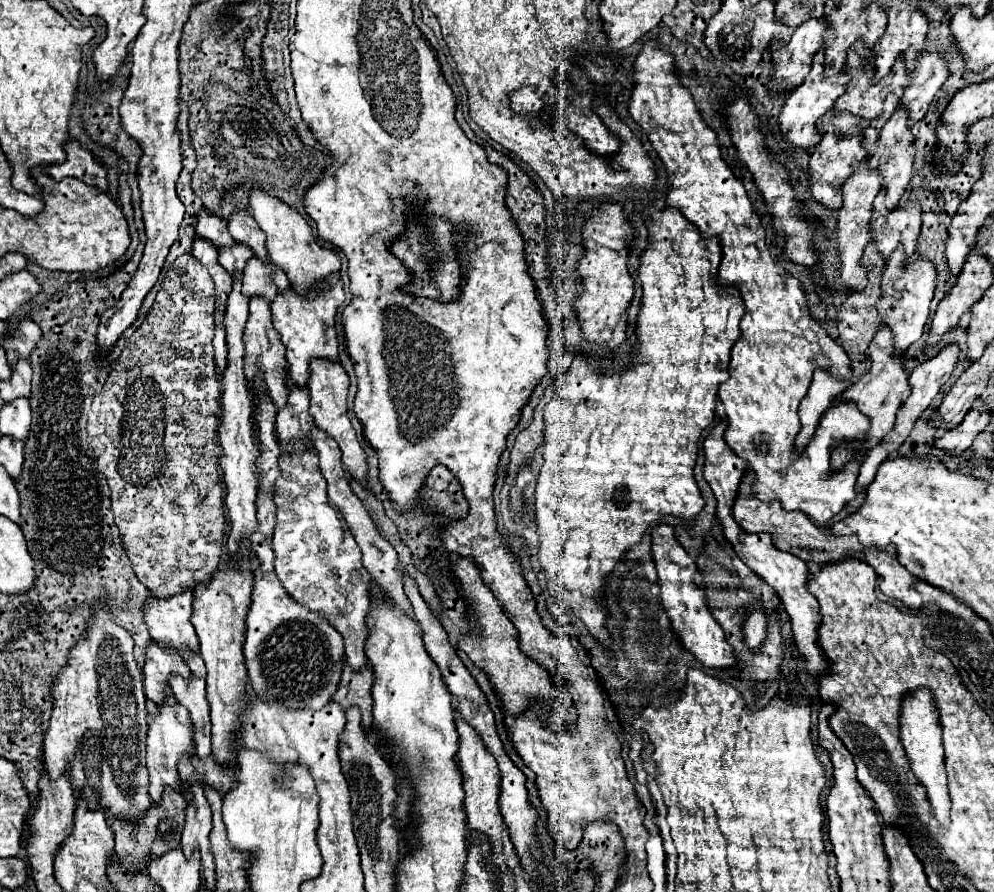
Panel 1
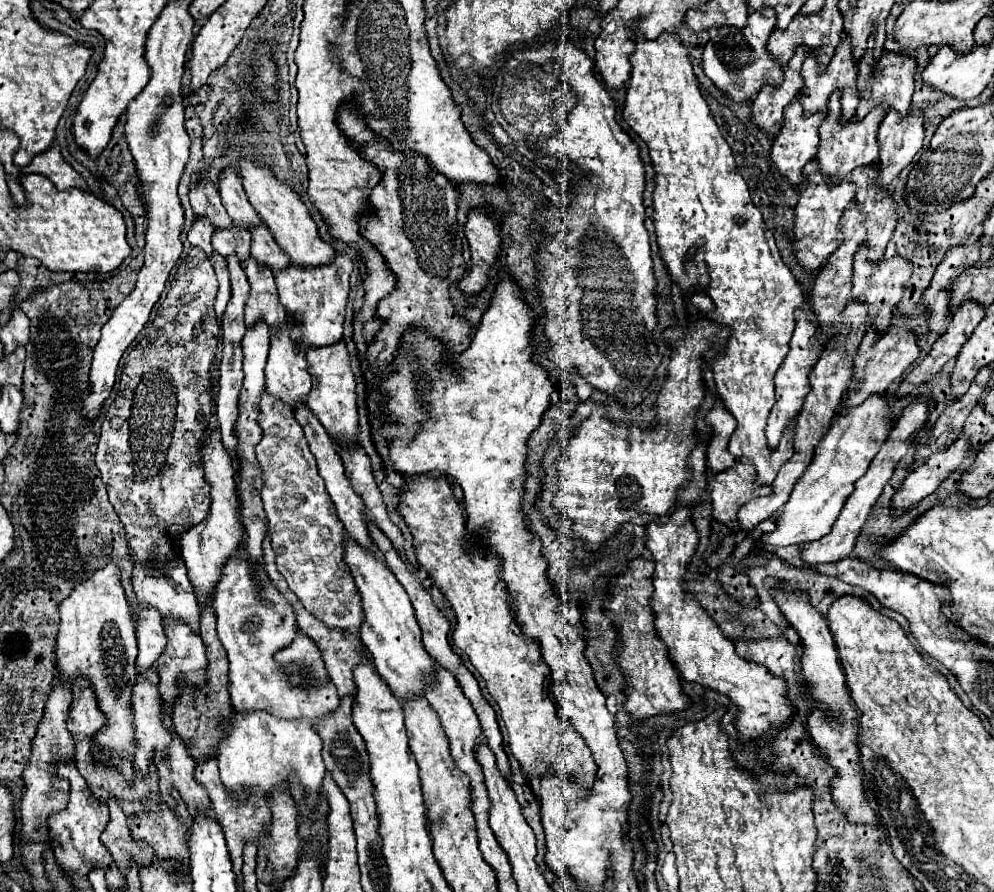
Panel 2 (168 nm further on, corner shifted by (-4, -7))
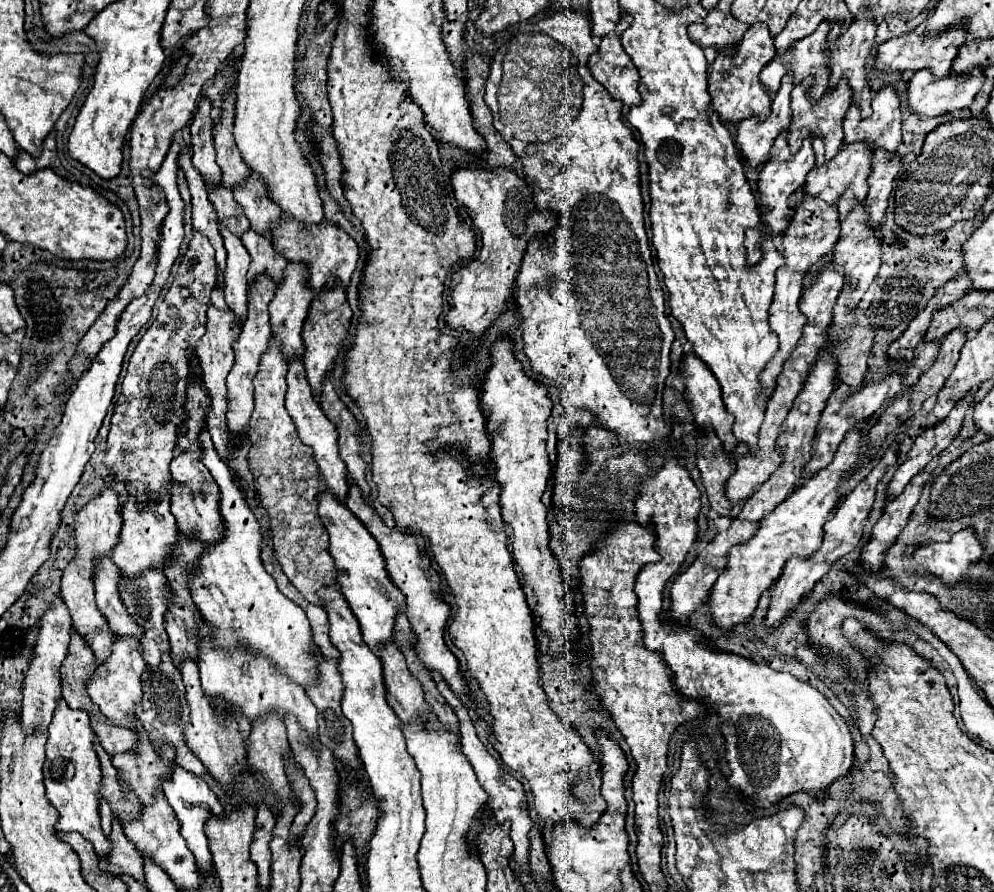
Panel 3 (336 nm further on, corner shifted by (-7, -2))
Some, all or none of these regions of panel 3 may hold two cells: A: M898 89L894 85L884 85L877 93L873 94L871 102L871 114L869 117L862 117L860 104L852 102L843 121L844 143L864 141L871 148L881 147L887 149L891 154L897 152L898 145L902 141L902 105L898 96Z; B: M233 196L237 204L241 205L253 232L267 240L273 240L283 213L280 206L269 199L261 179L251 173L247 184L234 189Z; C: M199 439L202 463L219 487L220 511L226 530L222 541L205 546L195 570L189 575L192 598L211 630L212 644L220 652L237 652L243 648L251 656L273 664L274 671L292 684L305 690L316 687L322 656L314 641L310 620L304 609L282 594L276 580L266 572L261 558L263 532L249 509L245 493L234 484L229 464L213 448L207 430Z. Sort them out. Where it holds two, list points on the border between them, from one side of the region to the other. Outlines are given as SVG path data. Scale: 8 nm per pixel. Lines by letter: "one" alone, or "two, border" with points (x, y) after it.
A: one
B: one
C: one

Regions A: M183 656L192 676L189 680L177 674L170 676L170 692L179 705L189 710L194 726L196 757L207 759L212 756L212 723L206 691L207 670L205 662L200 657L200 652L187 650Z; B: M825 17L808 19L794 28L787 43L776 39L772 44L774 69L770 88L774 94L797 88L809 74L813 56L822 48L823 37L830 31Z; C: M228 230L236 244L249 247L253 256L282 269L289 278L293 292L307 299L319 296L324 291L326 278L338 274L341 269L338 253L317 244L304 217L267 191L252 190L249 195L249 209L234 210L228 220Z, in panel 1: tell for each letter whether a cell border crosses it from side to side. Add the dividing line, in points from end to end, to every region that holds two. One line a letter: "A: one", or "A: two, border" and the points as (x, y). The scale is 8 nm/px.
A: one
B: one
C: two, border (249, 209), (250, 215), (264, 232), (265, 248), (269, 260)

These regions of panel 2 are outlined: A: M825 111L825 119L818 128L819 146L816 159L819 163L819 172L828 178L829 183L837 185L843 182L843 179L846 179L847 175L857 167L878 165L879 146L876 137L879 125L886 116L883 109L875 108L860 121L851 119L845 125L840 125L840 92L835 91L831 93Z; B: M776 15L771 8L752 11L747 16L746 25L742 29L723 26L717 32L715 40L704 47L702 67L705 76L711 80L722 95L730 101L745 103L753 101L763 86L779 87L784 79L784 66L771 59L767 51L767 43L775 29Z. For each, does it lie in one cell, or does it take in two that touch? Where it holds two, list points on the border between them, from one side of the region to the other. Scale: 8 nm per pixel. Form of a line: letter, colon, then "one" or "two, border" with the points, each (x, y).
A: one
B: one

